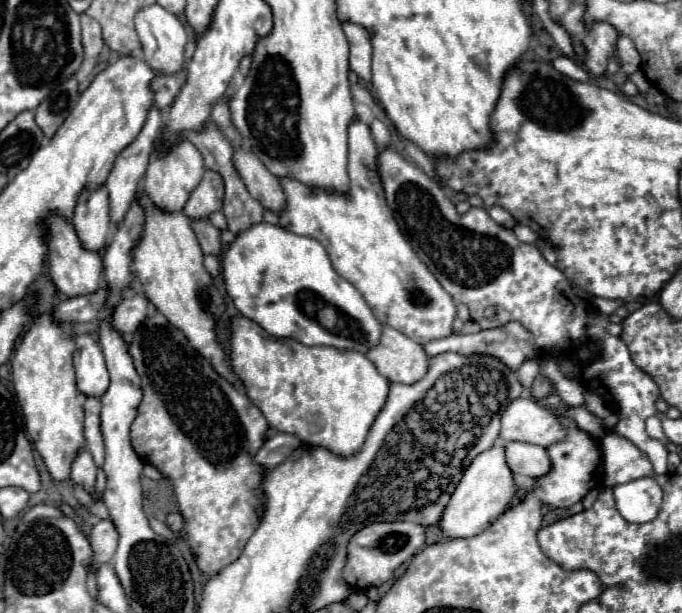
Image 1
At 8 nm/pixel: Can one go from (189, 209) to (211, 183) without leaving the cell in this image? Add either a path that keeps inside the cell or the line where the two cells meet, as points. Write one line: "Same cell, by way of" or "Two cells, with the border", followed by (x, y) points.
Same cell, by way of (196, 194)

